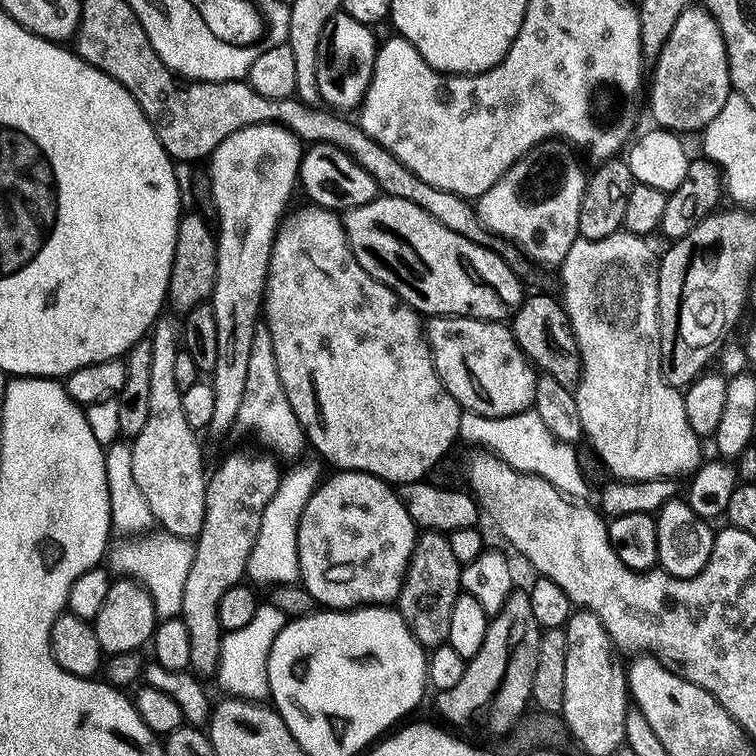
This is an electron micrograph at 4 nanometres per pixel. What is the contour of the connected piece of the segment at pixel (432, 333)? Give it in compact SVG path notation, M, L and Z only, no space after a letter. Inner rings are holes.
M433 316L426 324L426 339L441 382L460 404L461 409L498 419L518 415L533 407L538 376L512 336L511 327L507 323L498 320L475 320L469 316Z

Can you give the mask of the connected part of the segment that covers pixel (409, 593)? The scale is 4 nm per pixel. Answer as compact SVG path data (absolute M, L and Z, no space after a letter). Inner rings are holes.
M425 531L417 539L412 561L408 564L408 572L404 575L404 584L400 588L398 611L420 647L425 650L437 648L448 639L452 608L462 592L461 567L454 558L454 550L450 550L450 542L445 533Z

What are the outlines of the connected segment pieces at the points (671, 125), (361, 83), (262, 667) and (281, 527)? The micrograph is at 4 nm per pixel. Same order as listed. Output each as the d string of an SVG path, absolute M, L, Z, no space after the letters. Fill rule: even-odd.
M687 6L674 22L674 30L666 38L660 53L654 58L656 64L650 82L650 112L659 127L677 134L703 131L718 116L732 94L732 80L729 77L728 55L718 22L702 6Z
M343 10L338 11L338 13L329 18L326 22L324 29L321 32L320 45L317 48L317 70L316 70L316 90L321 101L325 100L328 105L336 110L344 110L340 108L352 108L355 109L359 105L360 101L363 99L365 90L369 86L369 80L372 77L372 71L374 70L374 58L376 57L376 49L378 47L378 41L375 34L372 32L369 25L358 22L358 18L350 18L350 14L346 14Z
M271 602L257 603L254 618L246 622L240 630L224 632L220 641L220 657L216 667L215 683L225 688L225 693L236 698L252 698L255 692L267 689L268 655L276 635L284 629L286 614L278 605Z
M300 472L281 483L280 488L270 498L266 510L260 519L260 529L248 559L246 576L249 581L257 580L267 586L296 584L300 579L300 563L298 562L298 526L300 515L306 502L312 496L314 481L308 472Z

